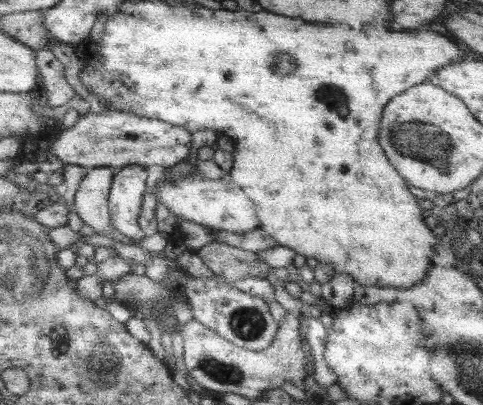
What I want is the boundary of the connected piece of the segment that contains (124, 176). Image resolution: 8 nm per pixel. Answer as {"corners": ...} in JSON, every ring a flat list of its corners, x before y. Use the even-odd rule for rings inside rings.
{"corners":[[128,164,114,176,110,198,113,223,121,233,138,241,146,237,140,217,148,190,148,171,143,165]]}

